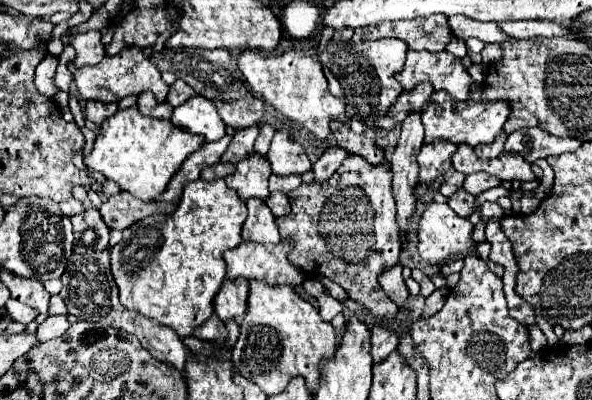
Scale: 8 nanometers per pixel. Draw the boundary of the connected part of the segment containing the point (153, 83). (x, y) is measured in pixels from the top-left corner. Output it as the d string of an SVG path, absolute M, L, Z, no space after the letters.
M132 46L124 48L116 56L106 56L100 64L96 66L86 66L86 68L76 68L70 64L70 72L74 74L74 82L78 86L78 92L84 100L98 100L98 102L120 102L122 98L130 94L140 94L140 92L152 92L156 100L166 102L168 94L168 84L160 78L160 72L156 66L150 64L148 58L144 58L142 50Z

